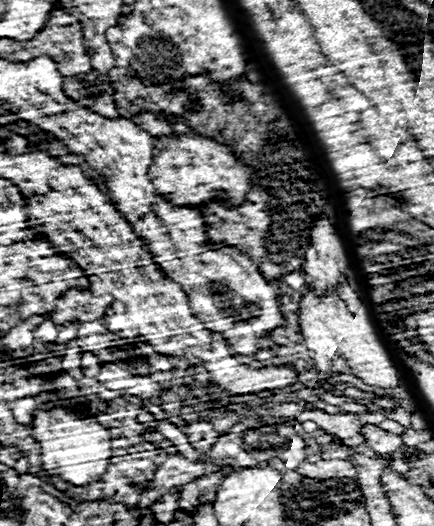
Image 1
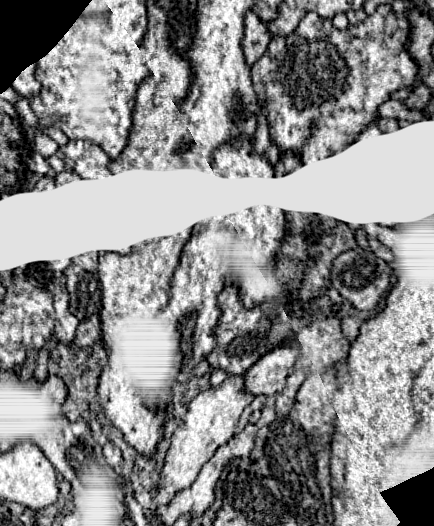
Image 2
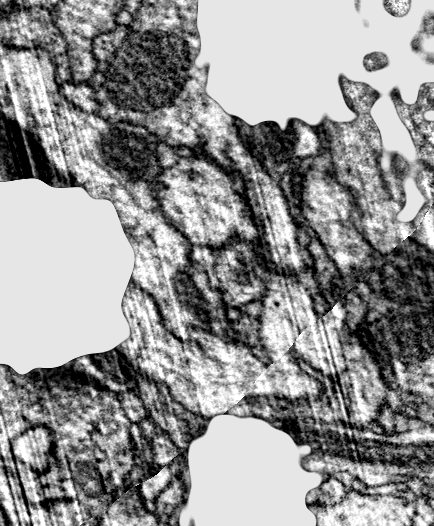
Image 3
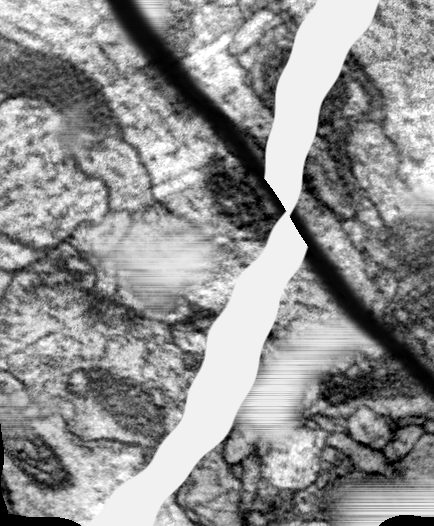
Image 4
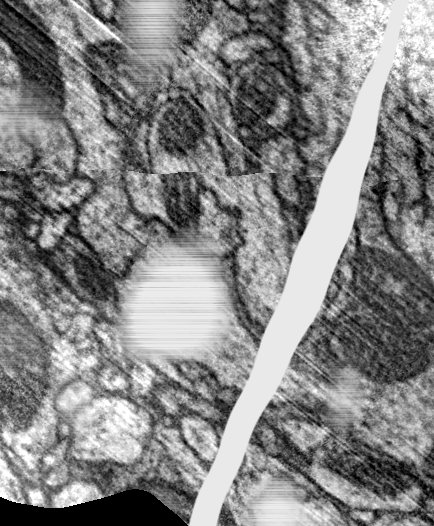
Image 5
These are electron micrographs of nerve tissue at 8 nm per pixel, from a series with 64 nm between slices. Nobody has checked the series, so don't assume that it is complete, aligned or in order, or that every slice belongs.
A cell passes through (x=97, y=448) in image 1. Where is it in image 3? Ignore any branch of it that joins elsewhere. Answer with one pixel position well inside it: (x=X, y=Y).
(x=32, y=447)

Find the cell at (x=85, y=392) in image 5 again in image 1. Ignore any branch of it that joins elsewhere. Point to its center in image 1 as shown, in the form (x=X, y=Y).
(x=165, y=508)

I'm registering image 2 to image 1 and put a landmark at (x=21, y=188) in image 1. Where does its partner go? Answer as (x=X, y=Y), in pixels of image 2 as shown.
(x=147, y=36)

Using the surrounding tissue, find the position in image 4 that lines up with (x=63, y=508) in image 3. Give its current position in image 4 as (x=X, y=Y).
(x=120, y=443)

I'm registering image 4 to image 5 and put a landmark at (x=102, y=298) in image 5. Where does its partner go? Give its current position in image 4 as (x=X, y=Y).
(x=175, y=314)

